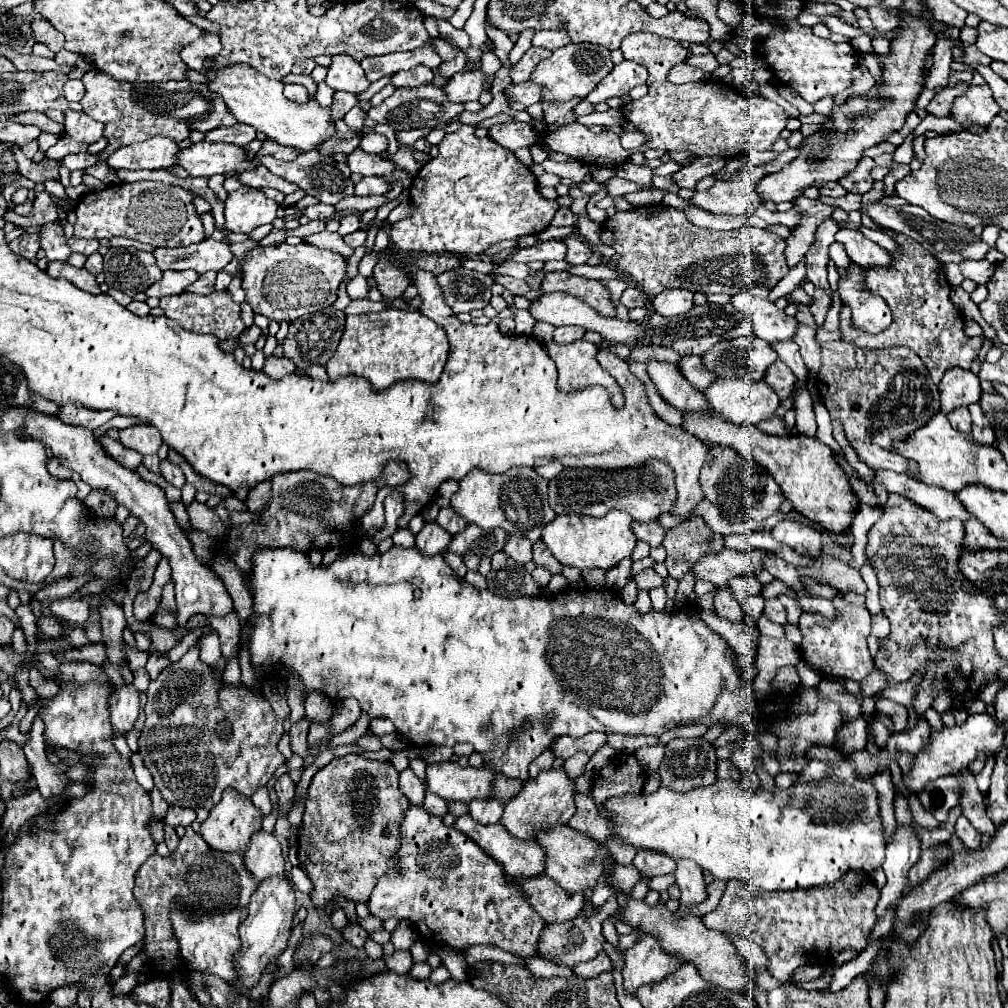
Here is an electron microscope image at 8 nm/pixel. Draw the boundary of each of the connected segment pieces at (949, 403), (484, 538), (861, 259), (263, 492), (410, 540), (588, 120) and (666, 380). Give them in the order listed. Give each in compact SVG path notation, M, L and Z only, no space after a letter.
M952 368L950 372L946 372L938 384L938 390L944 414L952 412L958 406L968 406L972 402L978 402L982 396L980 378L972 370L964 368Z
M470 524L464 532L460 532L458 536L452 536L446 550L458 556L464 556L470 550L474 550L478 558L484 558L484 556L492 558L494 552L504 548L504 542L506 542L506 532L502 528L484 530L484 528L478 528L476 524Z
M840 228L836 234L836 240L846 246L846 252L850 260L854 260L858 266L870 270L870 268L882 268L892 264L892 256L888 250L880 248L876 242L868 240L862 232L858 230L846 230Z
M266 480L266 482L260 482L248 490L248 498L244 500L244 504L250 512L258 512L268 498L270 498L270 482Z
M398 528L398 530L394 532L392 540L394 540L396 546L404 546L404 548L414 546L414 534L412 534L410 530L406 530L406 528Z
M610 108L608 112L592 112L588 116L580 116L578 122L586 124L586 126L590 126L590 124L602 124L602 126L614 126L616 124L618 126L624 122L624 116L622 116L622 110Z
M648 360L644 364L648 368L648 376L654 382L656 390L668 404L678 408L680 412L710 410L702 392L696 390L692 384L688 384L688 380L682 378L682 372L676 368L676 364L660 362L660 360Z

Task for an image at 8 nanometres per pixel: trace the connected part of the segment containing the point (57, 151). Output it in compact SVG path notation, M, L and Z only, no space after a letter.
M66 136L66 138L60 138L52 148L48 148L46 156L54 160L62 160L66 154L78 154L78 152L88 152L88 144L74 142L72 138Z

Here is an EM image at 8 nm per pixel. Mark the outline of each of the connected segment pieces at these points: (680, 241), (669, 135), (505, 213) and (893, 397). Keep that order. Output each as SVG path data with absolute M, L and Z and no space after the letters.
M652 204L652 206L640 206L628 212L616 212L612 218L606 218L602 224L600 242L610 246L618 254L616 268L630 276L648 296L656 296L658 292L666 288L686 288L690 292L702 292L702 294L734 294L734 292L746 292L754 288L764 288L764 298L768 290L788 274L788 266L784 260L784 248L786 242L768 230L760 230L754 226L744 226L730 232L718 232L718 230L706 230L696 228L686 220L686 214L668 208L664 204Z
M636 32L622 40L620 50L626 60L642 64L648 70L648 94L624 108L626 120L650 136L646 148L664 148L668 152L688 150L698 156L732 158L748 150L772 150L780 132L786 128L786 112L768 98L742 96L732 86L712 80L670 84L670 68L688 58L688 50L674 40Z
M458 126L454 132L448 132L438 144L440 154L428 160L420 172L414 176L410 188L410 202L414 214L406 220L392 224L390 240L402 252L424 252L424 254L466 254L476 256L500 240L518 240L528 234L538 234L550 226L558 202L546 200L538 192L536 176L506 148L488 136L478 138L474 126Z
M844 340L824 342L822 370L816 378L816 390L830 416L842 422L850 444L854 440L870 440L892 452L898 440L906 440L910 432L928 424L930 418L920 418L922 414L936 414L940 410L936 386L932 384L926 366L914 352L910 352L910 348L902 346L866 350Z

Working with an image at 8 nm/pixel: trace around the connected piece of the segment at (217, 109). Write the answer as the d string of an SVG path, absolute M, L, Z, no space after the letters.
M90 70L82 80L86 86L86 94L80 100L82 110L104 124L104 136L108 138L106 150L100 152L102 158L108 158L120 144L142 142L150 136L166 136L174 142L182 142L192 130L208 132L218 126L236 124L226 104L222 104L222 98L218 98L216 92L210 92L206 84L192 84L188 80L130 84L118 82L98 70Z

